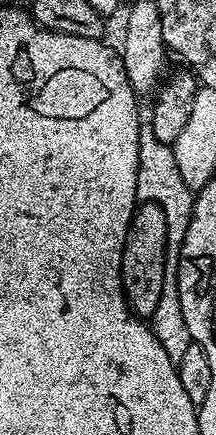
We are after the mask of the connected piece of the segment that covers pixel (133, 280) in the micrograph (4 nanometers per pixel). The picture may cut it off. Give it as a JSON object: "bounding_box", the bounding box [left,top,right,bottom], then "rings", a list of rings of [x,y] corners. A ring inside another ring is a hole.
{"bounding_box":[122,202,168,317],"rings":[[[139,202],[134,216],[126,230],[124,253],[122,254],[122,291],[131,311],[139,317],[153,317],[156,305],[164,293],[168,281],[166,274],[166,246],[168,245],[168,225],[164,209],[155,203]]]}

